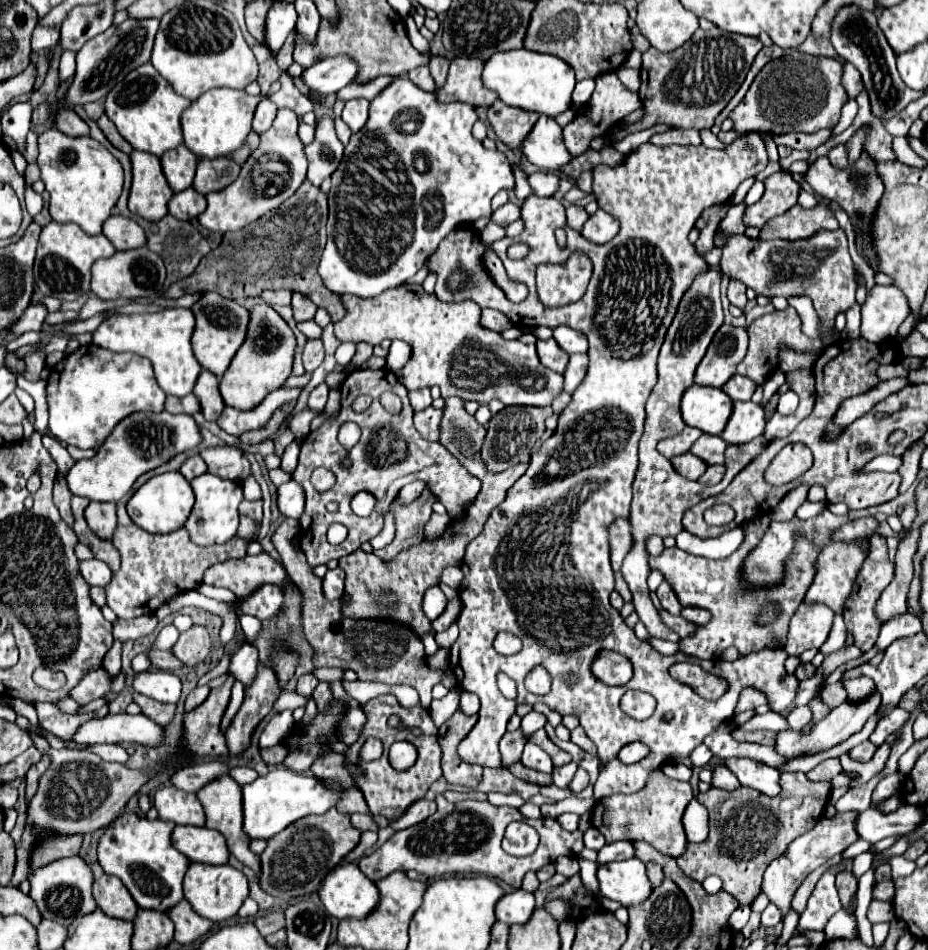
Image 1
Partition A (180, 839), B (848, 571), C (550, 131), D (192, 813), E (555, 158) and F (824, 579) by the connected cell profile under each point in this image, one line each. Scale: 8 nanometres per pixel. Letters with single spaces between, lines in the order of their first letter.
A
B F
C E
D

